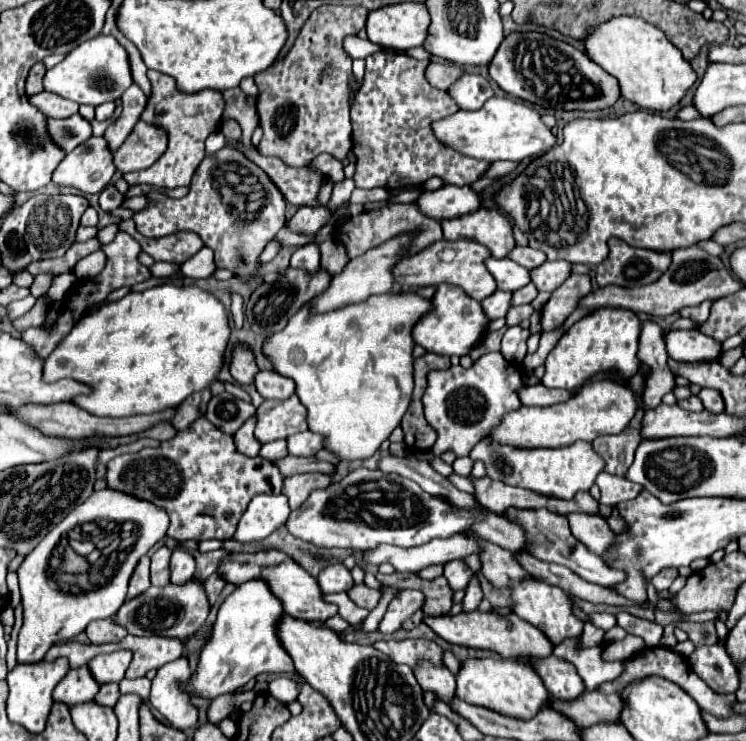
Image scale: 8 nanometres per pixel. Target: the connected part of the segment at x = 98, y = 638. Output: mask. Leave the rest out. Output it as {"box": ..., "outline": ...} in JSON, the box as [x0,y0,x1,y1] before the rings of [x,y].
{"box":[86,618,128,644],"outline":[[[106,618],[104,622],[90,622],[86,626],[86,634],[92,644],[104,644],[122,640],[128,634],[128,630],[124,630],[124,626],[116,626],[114,618]]]}

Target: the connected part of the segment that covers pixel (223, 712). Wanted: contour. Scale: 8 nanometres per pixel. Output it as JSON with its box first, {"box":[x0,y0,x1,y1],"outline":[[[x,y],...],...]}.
{"box":[207,690,256,724],"outline":[[[254,690],[218,696],[207,709],[208,720],[213,724],[218,724],[222,719],[228,718],[234,708],[239,708],[246,701],[253,702],[256,696]]]}

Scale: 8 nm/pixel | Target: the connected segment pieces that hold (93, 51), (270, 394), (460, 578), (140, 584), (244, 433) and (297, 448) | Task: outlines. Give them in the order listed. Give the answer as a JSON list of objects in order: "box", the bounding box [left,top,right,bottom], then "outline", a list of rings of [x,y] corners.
[{"box":[44,34,134,106],"outline":[[[104,34],[82,42],[60,64],[46,70],[44,74],[44,90],[90,106],[118,100],[126,92],[126,88],[132,86],[132,82],[134,80],[128,66],[128,52],[124,50],[124,46],[120,46],[120,42],[116,42],[116,38]]]},{"box":[254,370,296,400],"outline":[[[274,370],[258,372],[254,384],[256,384],[258,392],[262,394],[262,398],[268,398],[268,400],[286,400],[296,392],[292,378],[278,376]]]},{"box":[444,560,474,592],"outline":[[[452,560],[444,566],[444,576],[448,578],[450,588],[456,592],[456,590],[466,590],[474,572],[462,560]]]},{"box":[126,556,150,598],"outline":[[[144,556],[138,562],[138,566],[136,566],[136,570],[134,570],[132,578],[130,578],[130,586],[128,586],[128,596],[126,598],[136,598],[148,588],[150,588],[150,558]]]},{"box":[234,418,260,456],"outline":[[[250,418],[244,422],[244,426],[234,434],[234,442],[236,442],[236,450],[240,450],[246,456],[258,456],[260,450],[260,442],[254,438],[254,424],[256,418]]]},{"box":[286,430,322,456],"outline":[[[310,430],[294,434],[292,438],[286,438],[286,442],[288,442],[288,452],[294,456],[314,456],[322,448],[322,436]]]}]

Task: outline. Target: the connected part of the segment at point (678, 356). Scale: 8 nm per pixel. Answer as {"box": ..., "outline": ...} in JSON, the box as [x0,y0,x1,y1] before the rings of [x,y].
{"box":[664,330,722,362],"outline":[[[670,330],[664,336],[668,356],[678,362],[712,360],[722,350],[714,338],[708,338],[700,330]]]}

